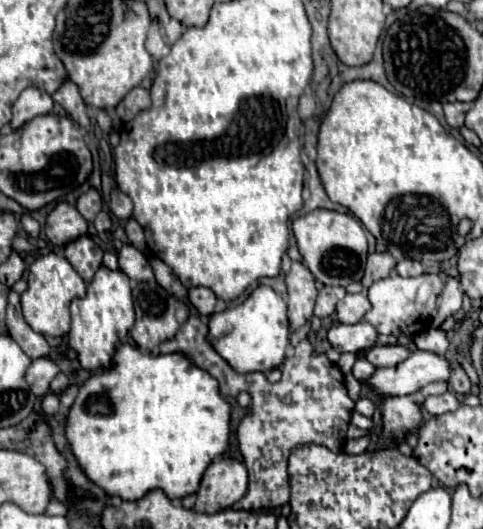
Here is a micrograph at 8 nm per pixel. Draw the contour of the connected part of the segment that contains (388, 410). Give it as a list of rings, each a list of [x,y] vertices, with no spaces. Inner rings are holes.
[[[432,382],[408,396],[384,396],[382,400],[378,400],[378,410],[384,418],[382,430],[404,430],[404,434],[408,434],[410,430],[418,428],[422,424],[424,400],[446,390],[448,390],[446,382]]]

